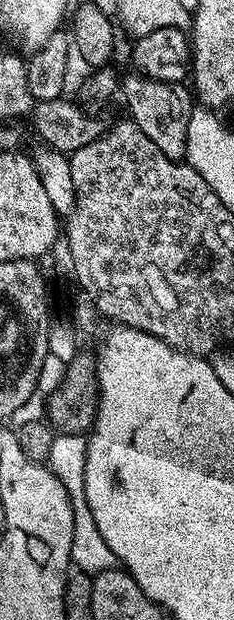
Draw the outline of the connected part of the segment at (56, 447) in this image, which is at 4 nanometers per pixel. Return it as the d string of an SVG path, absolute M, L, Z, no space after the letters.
M57 434L51 444L51 456L47 463L49 470L67 488L67 496L71 500L71 512L73 513L73 535L71 536L70 563L76 569L82 570L90 576L99 572L107 572L118 565L116 556L107 546L107 540L103 540L99 527L95 524L95 516L91 514L91 508L87 502L85 491L85 477L87 476L87 450L88 441L84 434Z

